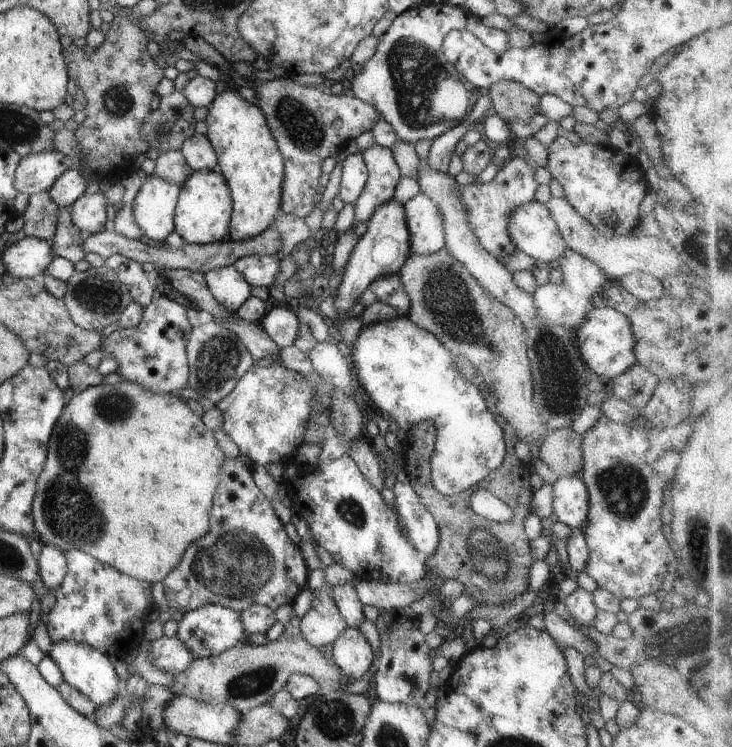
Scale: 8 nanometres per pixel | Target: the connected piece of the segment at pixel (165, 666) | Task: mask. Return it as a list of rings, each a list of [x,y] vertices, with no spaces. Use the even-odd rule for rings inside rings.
[[[166,635],[150,643],[148,658],[156,668],[174,675],[184,672],[192,660],[195,660],[180,638],[177,636],[168,638]]]

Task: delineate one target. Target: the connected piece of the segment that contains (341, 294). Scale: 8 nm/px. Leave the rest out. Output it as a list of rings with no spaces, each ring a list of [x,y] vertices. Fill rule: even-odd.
[[[388,200],[386,204],[374,210],[374,216],[368,220],[368,228],[359,238],[358,244],[352,250],[350,258],[342,274],[342,281],[334,294],[334,306],[340,320],[346,319],[346,312],[356,305],[358,298],[368,289],[380,274],[394,275],[404,267],[406,260],[411,256],[410,236],[405,222],[403,205],[396,200]]]

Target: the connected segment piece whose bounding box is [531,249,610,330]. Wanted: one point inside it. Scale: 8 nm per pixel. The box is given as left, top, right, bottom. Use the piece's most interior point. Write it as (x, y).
(567, 304)

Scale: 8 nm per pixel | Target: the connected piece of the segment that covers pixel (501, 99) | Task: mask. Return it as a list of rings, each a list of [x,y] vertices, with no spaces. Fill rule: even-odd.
[[[500,80],[490,86],[488,96],[496,114],[506,123],[512,120],[527,123],[539,113],[541,96],[526,89],[520,82]]]

